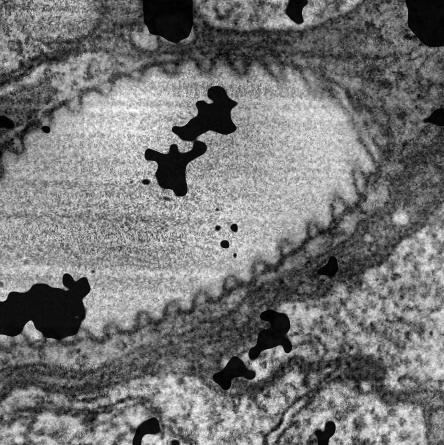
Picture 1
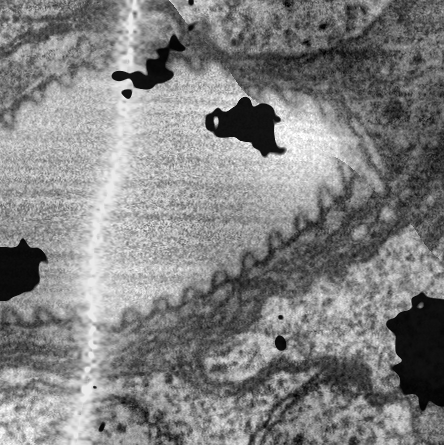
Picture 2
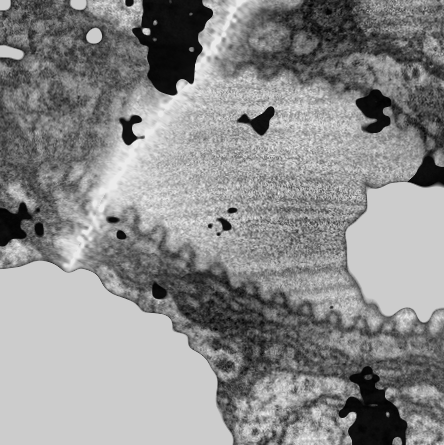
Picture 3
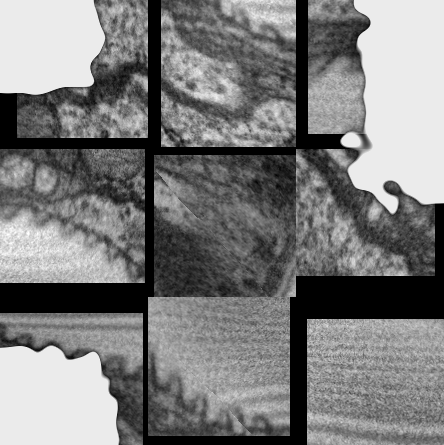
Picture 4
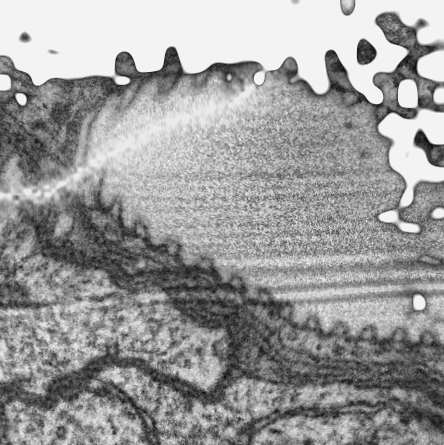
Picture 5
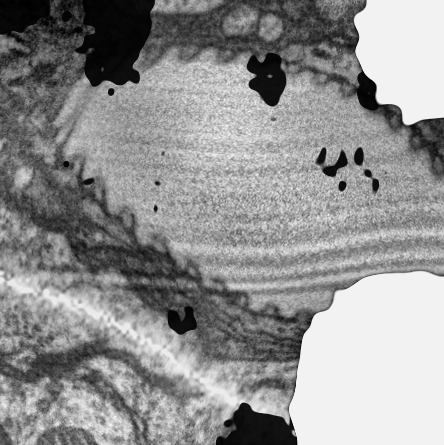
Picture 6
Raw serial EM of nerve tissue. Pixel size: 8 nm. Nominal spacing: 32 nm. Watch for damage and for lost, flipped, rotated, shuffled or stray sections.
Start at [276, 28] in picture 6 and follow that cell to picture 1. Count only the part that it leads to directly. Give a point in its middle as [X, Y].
[143, 37]

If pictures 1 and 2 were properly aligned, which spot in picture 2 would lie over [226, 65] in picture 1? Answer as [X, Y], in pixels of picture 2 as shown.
[213, 62]

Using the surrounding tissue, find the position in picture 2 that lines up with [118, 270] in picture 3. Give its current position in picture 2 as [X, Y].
[311, 276]

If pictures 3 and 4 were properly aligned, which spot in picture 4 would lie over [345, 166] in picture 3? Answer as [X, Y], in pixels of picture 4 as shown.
[358, 332]

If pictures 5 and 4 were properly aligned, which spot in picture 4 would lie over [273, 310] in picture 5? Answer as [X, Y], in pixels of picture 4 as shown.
[282, 45]

